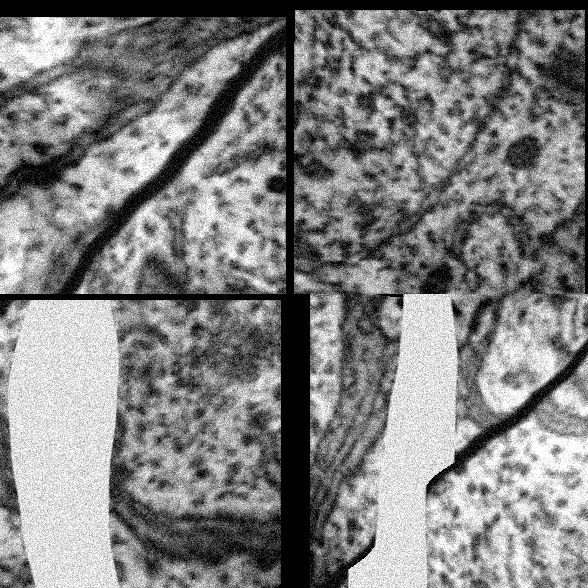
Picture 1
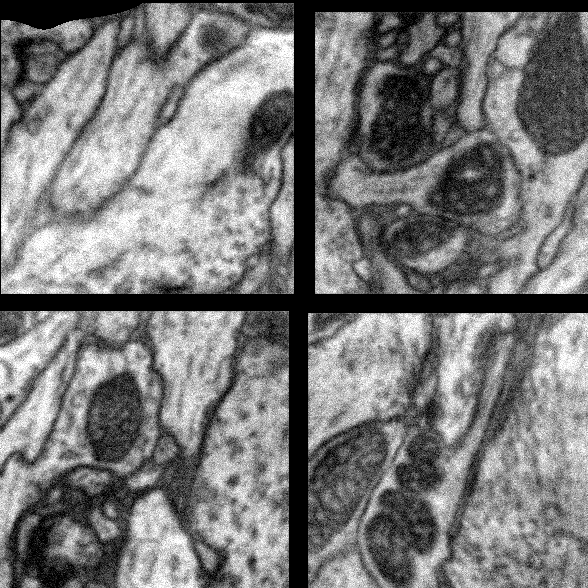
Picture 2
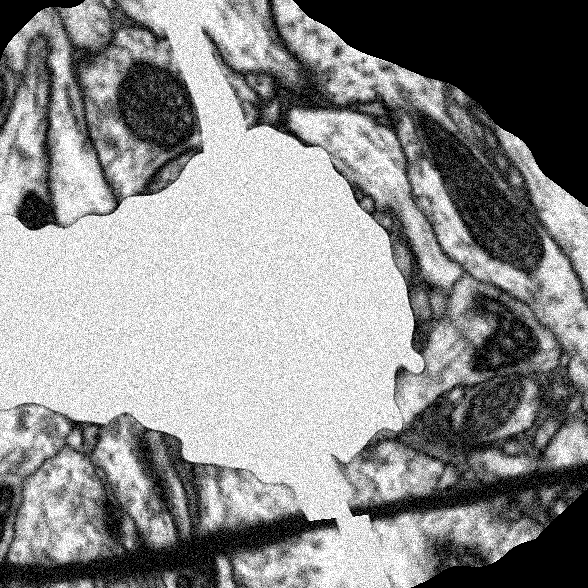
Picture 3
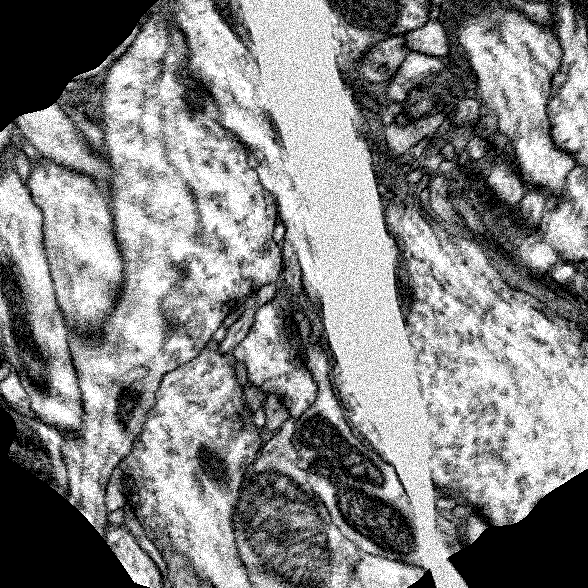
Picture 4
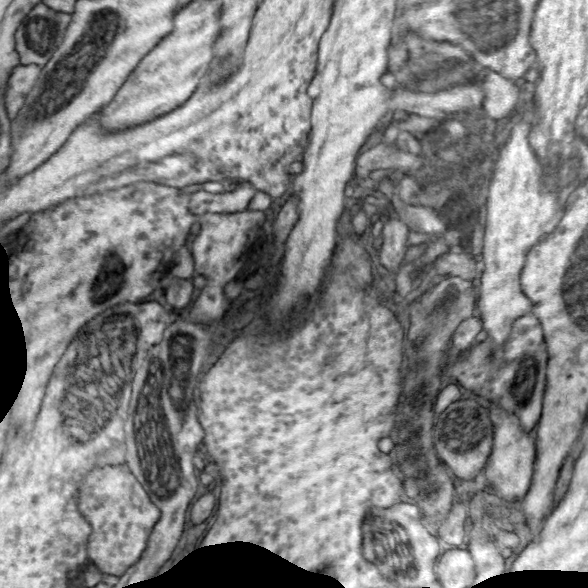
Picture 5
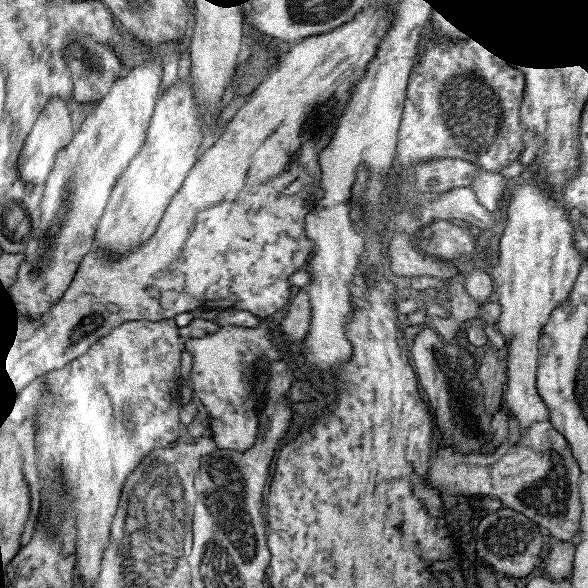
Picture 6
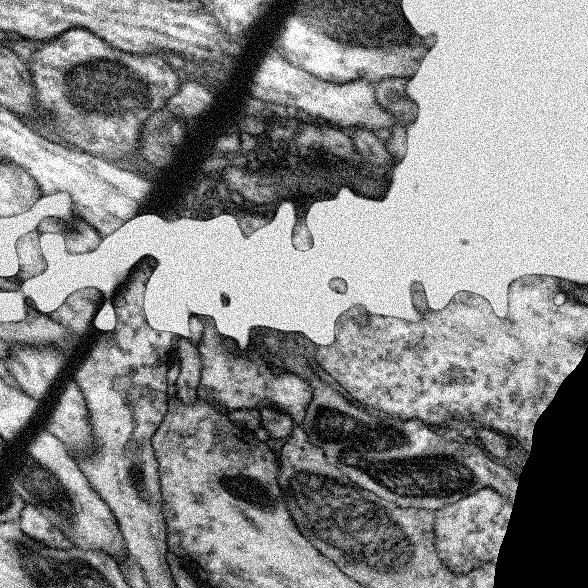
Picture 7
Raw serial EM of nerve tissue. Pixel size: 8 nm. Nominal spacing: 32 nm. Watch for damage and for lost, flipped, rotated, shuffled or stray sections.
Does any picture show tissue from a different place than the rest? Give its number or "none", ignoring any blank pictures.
1

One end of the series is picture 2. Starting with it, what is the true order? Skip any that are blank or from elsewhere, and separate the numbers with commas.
2, 3, 6, 4, 7, 5

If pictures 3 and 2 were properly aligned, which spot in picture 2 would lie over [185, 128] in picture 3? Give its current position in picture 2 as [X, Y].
[119, 452]

